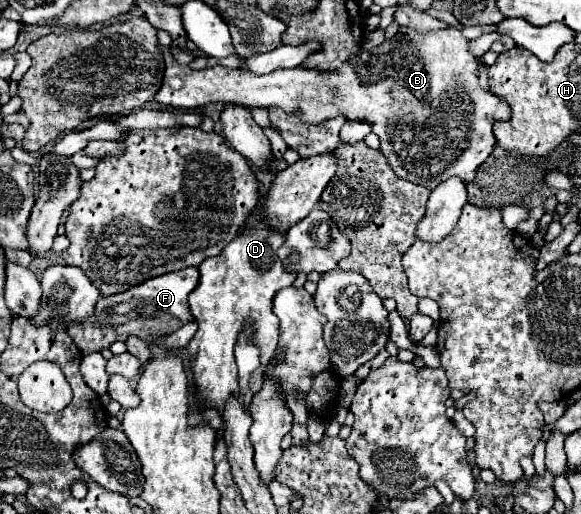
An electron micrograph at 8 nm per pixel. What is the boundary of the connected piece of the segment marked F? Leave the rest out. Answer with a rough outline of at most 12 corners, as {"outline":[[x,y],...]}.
{"outline":[[198,268],[100,298],[68,334],[82,354],[192,320]]}

